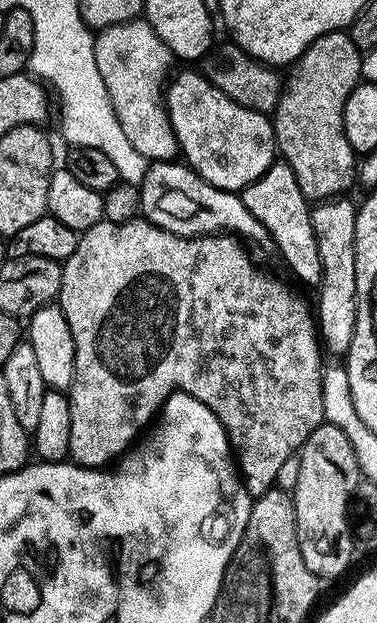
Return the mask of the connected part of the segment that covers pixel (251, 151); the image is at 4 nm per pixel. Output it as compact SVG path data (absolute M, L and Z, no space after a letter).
M199 71L178 76L167 85L166 107L183 159L210 186L233 194L243 193L278 162L273 121L226 98Z

